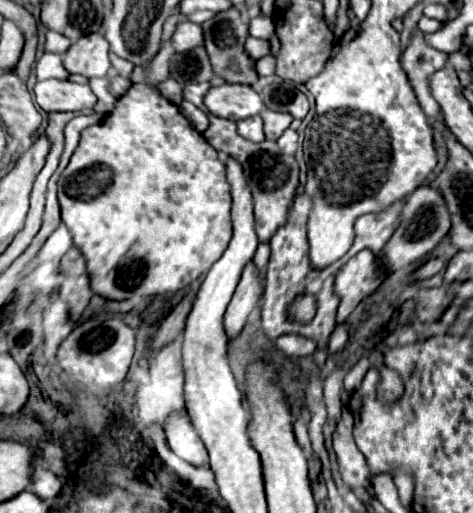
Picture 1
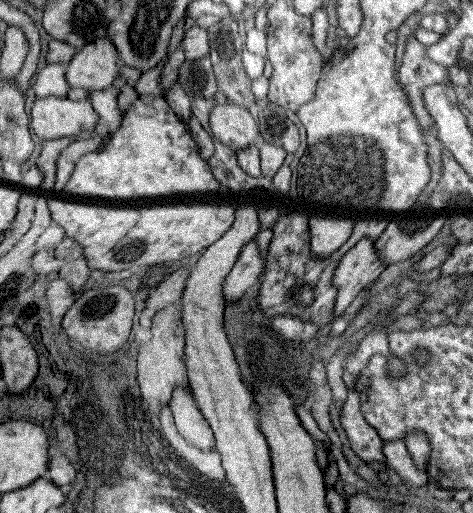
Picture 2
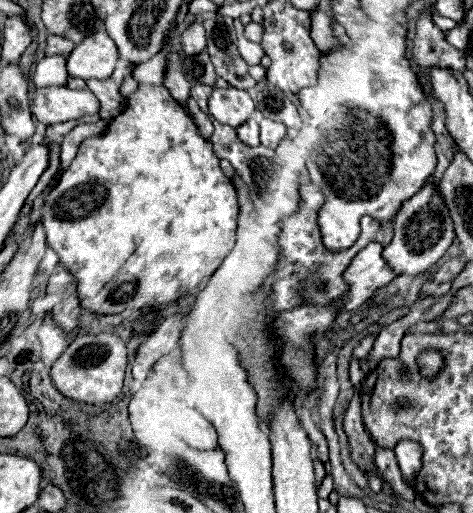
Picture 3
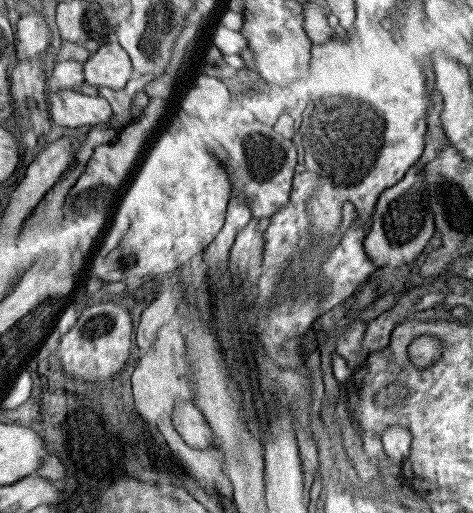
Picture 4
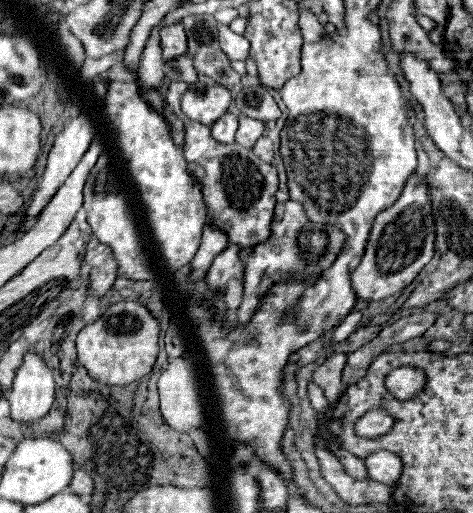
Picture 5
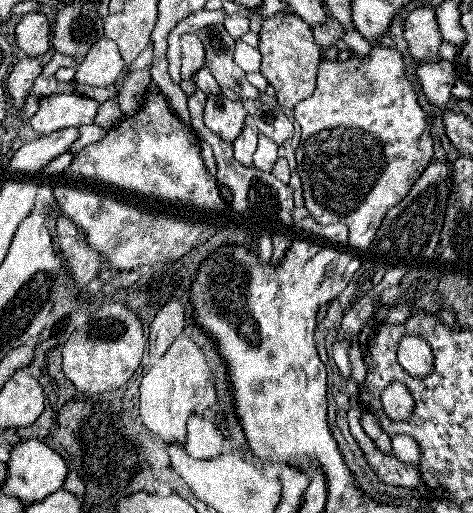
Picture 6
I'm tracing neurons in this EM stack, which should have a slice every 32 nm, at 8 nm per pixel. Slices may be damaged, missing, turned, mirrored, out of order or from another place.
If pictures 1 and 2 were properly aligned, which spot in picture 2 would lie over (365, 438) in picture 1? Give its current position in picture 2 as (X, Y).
(374, 414)

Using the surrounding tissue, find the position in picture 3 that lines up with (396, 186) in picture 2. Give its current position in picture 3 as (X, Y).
(402, 169)

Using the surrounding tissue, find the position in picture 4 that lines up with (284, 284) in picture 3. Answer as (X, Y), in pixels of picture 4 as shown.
(267, 280)

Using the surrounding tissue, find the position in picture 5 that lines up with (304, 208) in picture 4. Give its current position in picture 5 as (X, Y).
(288, 241)

